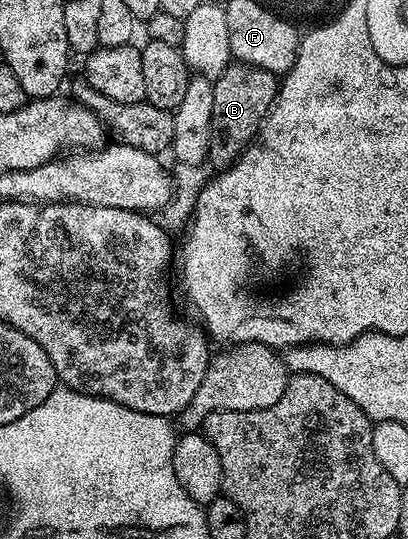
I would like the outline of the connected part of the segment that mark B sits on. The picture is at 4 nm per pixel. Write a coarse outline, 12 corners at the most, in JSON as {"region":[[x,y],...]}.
{"region":[[231,62],[212,90],[209,163],[229,168],[278,97],[275,73]]}

